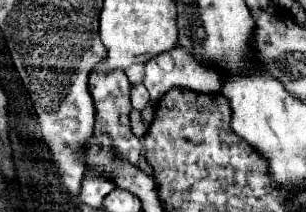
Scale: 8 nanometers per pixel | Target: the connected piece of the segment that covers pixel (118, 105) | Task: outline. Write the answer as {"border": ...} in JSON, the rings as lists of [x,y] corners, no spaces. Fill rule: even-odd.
{"border":[[[95,71],[89,77],[89,87],[91,87],[91,95],[95,101],[95,133],[107,133],[113,139],[115,151],[121,159],[131,161],[133,165],[137,165],[139,155],[141,155],[141,141],[131,133],[129,127],[129,111],[131,111],[131,101],[129,101],[129,81],[125,77],[123,71],[113,71],[113,73],[103,73],[103,71]]]}

